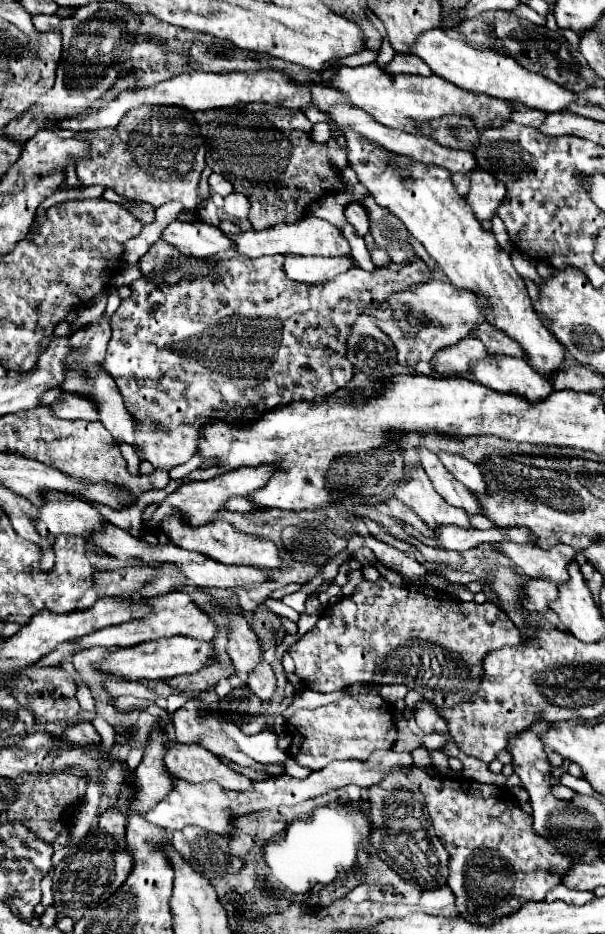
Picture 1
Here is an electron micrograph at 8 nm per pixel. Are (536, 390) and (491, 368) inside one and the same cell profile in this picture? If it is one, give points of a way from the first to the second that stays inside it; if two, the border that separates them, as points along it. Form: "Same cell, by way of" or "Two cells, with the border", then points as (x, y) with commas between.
Same cell, by way of (535, 385), (508, 376)

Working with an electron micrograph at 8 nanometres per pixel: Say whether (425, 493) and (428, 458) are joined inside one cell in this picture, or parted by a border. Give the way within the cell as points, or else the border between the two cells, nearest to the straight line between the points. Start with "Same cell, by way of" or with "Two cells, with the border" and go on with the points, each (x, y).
Two cells, with the border (420, 463), (422, 464), (422, 469), (425, 469), (427, 476), (429, 476), (437, 494), (442, 496), (445, 502), (448, 502), (451, 506), (462, 509)

